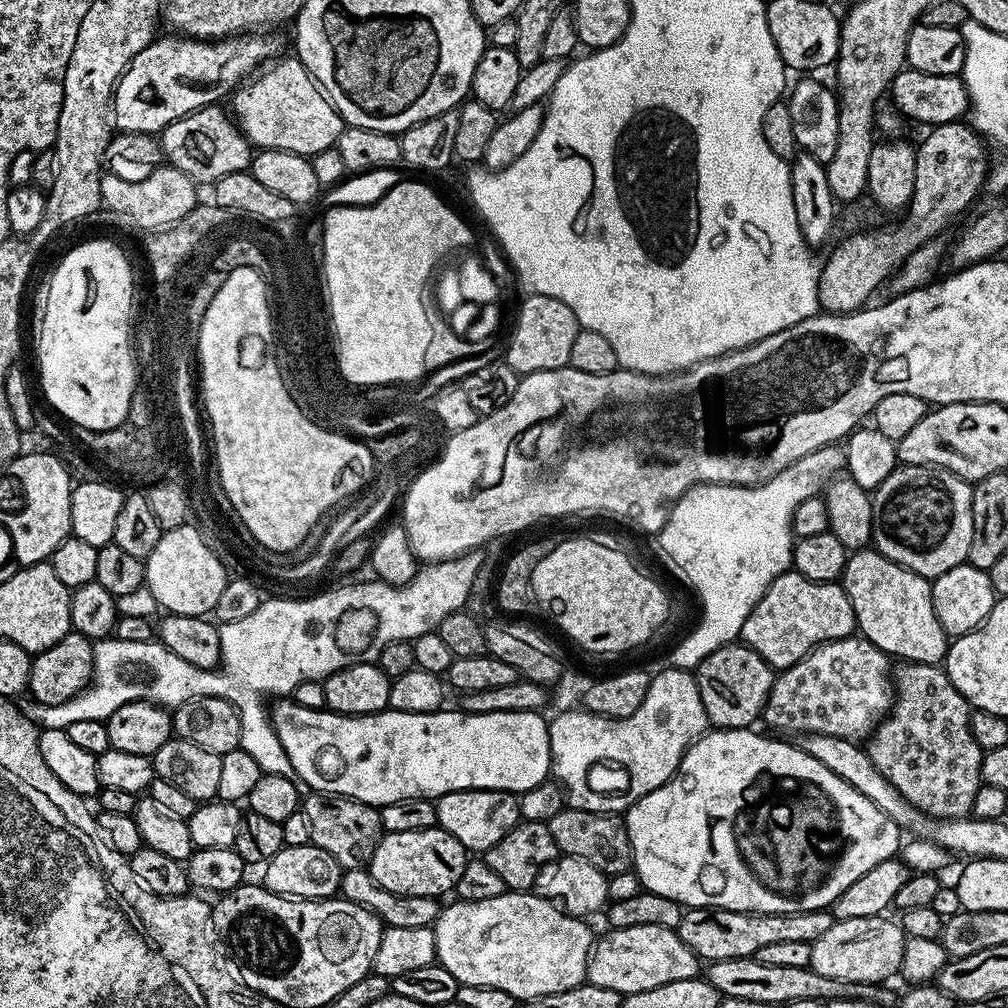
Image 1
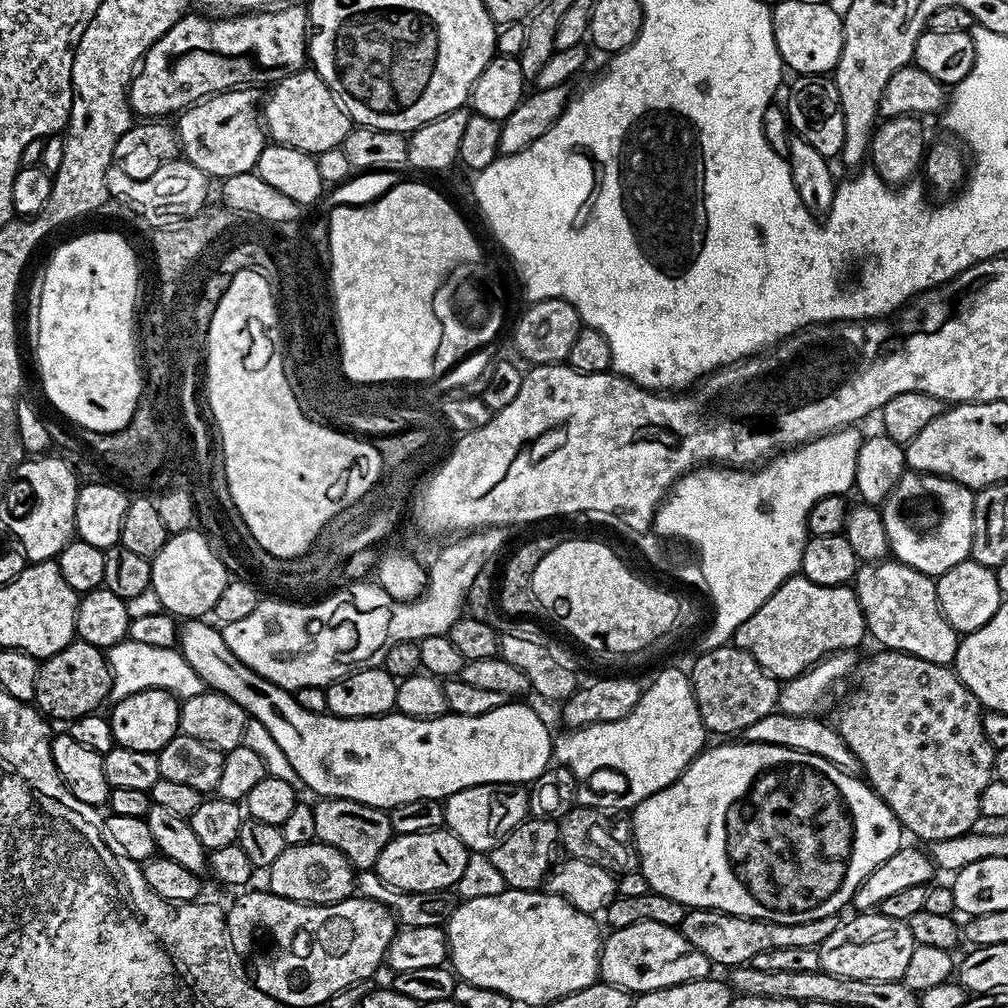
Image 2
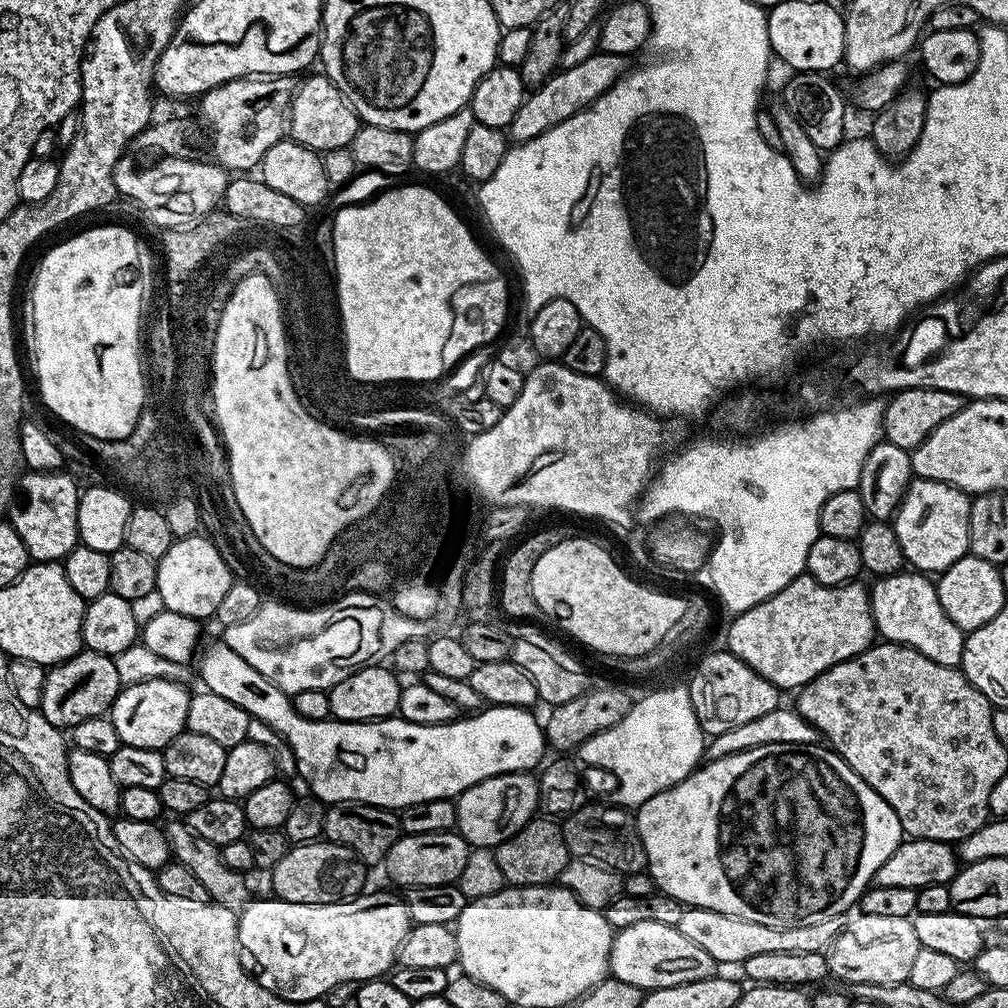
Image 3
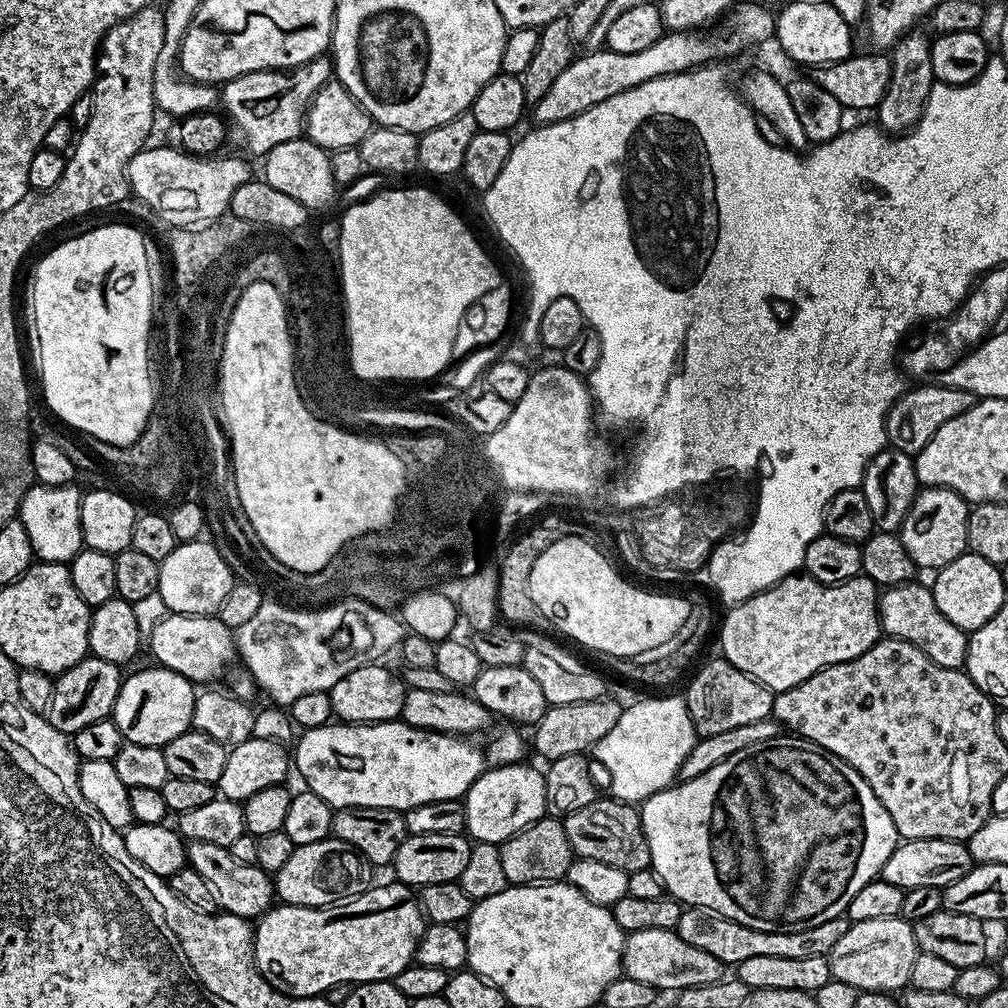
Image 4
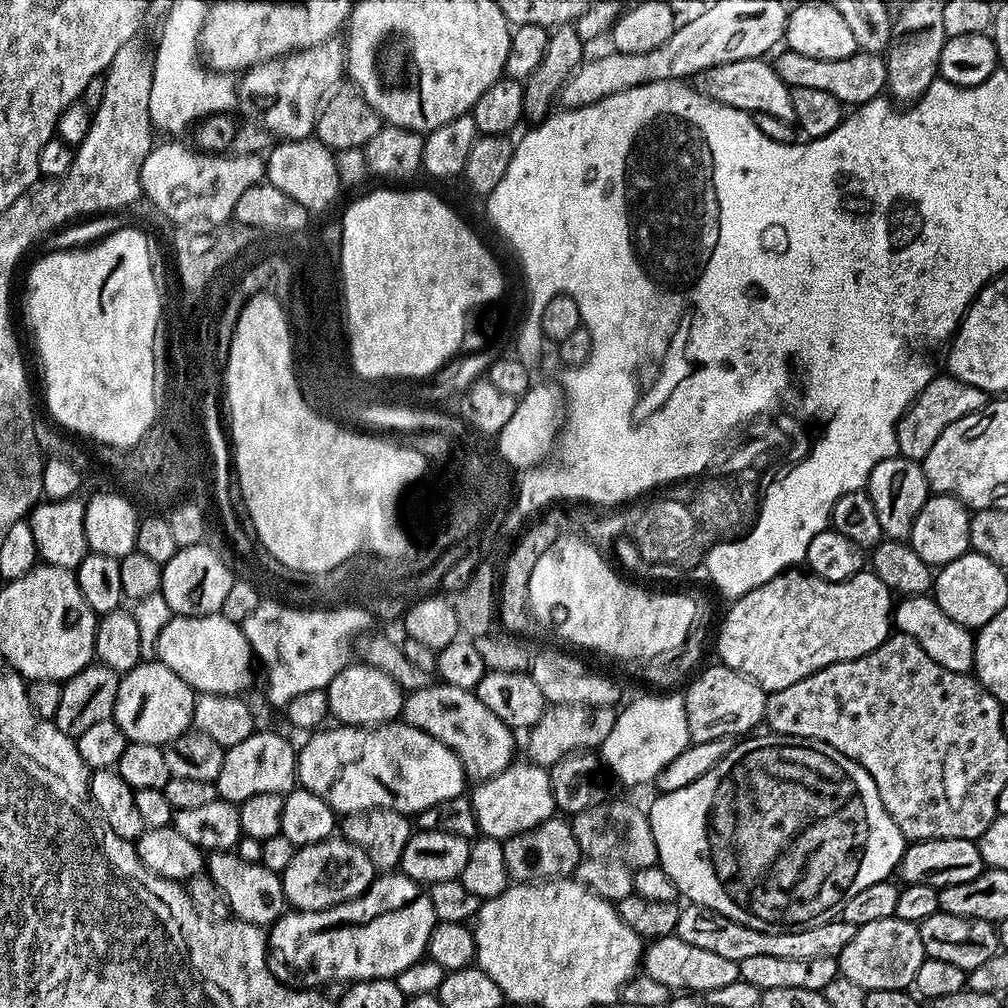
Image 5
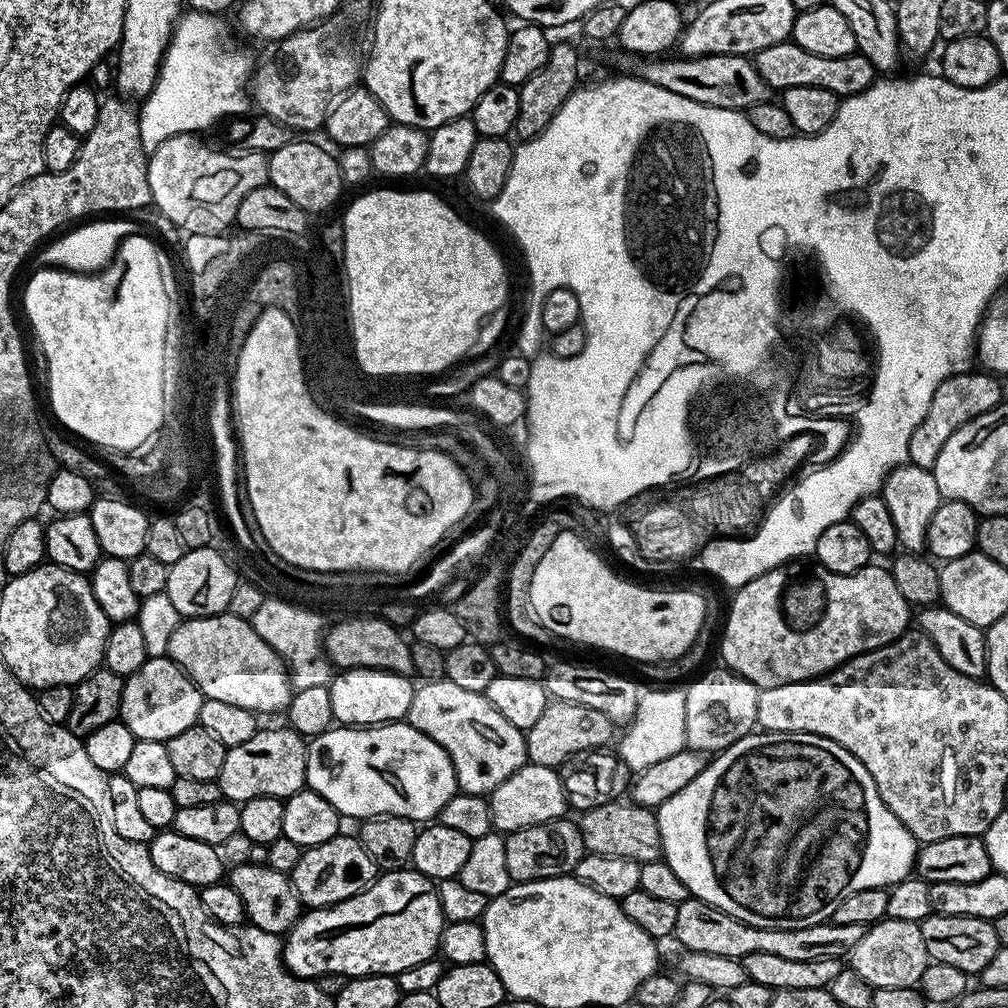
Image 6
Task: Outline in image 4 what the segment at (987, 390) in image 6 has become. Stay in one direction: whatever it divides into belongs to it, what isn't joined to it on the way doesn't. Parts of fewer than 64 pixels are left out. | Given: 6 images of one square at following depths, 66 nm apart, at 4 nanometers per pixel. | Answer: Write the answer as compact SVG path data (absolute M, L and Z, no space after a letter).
M935 382L921 384L924 384L921 388L909 387L893 402L884 423L888 444L913 458L926 446L926 442L930 442L930 438L934 438L934 434L938 434L938 430L942 430L942 426L946 426L946 422L950 422L950 418L958 418L958 414L970 410L978 400L970 390Z

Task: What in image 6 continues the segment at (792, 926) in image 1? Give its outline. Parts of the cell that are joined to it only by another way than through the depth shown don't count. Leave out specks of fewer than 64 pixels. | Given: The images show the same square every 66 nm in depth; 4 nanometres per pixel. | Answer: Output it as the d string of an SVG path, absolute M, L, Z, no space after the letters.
M695 898L683 900L676 905L678 910L678 922L674 933L674 940L681 944L681 949L690 952L701 952L702 954L722 954L723 956L735 956L742 958L746 954L778 954L778 958L794 958L794 962L806 962L810 958L822 958L823 956L847 957L854 946L858 946L859 940L864 933L865 925L855 924L854 926L842 926L825 922L818 926L806 926L802 930L770 930L750 926L714 906Z

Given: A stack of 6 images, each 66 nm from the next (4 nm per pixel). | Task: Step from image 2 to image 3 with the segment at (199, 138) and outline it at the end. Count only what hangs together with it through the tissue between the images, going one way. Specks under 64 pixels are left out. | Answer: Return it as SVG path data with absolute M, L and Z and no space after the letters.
M291 76L231 80L199 97L199 123L208 127L212 139L211 159L232 174L259 169L262 158L286 132L286 113L298 87Z

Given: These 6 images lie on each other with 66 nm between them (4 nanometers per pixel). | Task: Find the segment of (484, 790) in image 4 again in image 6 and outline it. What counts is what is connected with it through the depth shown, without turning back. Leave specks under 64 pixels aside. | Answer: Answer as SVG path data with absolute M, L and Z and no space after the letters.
M527 762L517 772L510 774L510 778L502 782L502 786L498 786L490 793L488 805L492 815L493 829L501 834L561 819L567 813L564 811L569 811L570 808L568 795L564 792L560 781L559 771Z

